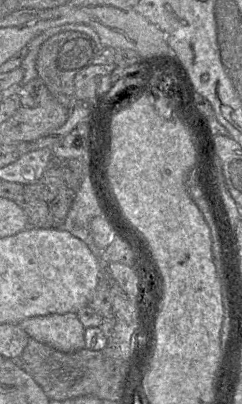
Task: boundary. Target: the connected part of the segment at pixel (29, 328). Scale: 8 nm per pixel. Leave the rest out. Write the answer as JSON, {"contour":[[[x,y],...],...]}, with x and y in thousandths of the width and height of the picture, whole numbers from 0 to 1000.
{"contour":[[[314,775],[124,785],[70,804],[124,837],[264,874],[314,871],[351,859],[351,809]]]}

